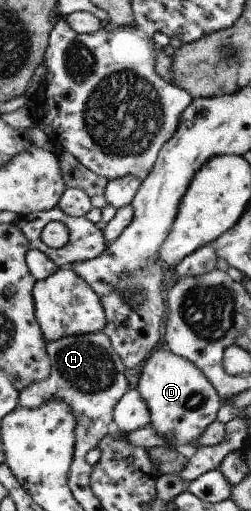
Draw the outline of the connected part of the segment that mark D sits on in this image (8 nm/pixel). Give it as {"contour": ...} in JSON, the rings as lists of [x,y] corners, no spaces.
{"contour":[[[164,345],[155,348],[146,358],[137,388],[151,413],[150,425],[158,435],[166,438],[167,446],[172,449],[183,444],[197,448],[196,438],[216,419],[223,405],[215,387],[201,369]]]}

